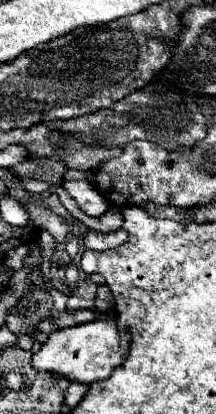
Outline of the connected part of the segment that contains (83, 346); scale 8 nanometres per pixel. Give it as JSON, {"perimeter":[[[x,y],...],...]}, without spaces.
{"perimeter":[[[98,311],[98,319],[82,325],[74,325],[68,329],[54,331],[48,339],[48,343],[42,345],[38,353],[32,355],[32,363],[40,371],[54,371],[60,375],[66,375],[70,381],[80,383],[94,383],[98,379],[106,379],[110,371],[124,363],[128,345],[130,345],[130,333],[124,329],[118,329],[116,315]]]}

